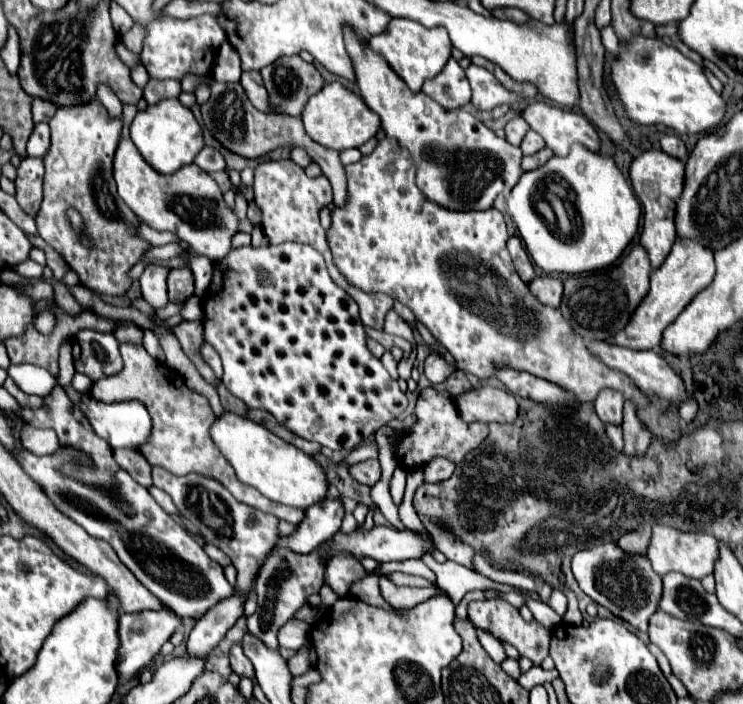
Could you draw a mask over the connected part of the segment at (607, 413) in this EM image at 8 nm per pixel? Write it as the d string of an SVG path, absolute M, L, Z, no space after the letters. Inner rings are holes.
M607 390L599 394L599 400L595 400L595 412L601 418L601 422L607 424L621 424L623 420L623 394L615 390Z

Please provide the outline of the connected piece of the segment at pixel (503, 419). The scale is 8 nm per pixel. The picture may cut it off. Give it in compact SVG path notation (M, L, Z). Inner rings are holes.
M483 386L479 390L461 394L455 398L455 402L459 404L461 416L467 422L479 420L479 422L511 424L519 414L515 396L491 386Z

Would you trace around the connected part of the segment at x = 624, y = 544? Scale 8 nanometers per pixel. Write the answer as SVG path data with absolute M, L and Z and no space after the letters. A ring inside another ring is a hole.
M639 528L635 532L623 534L619 538L619 548L627 554L639 554L639 556L647 556L647 546L651 542L651 528Z

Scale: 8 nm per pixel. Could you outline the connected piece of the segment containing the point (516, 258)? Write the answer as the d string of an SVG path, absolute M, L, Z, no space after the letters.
M511 236L509 242L507 242L507 248L513 256L513 264L515 264L515 270L519 272L519 276L523 278L523 282L531 282L533 276L535 276L535 268L533 268L533 262L529 258L529 254L525 252L523 244L521 244L521 238L517 236Z

